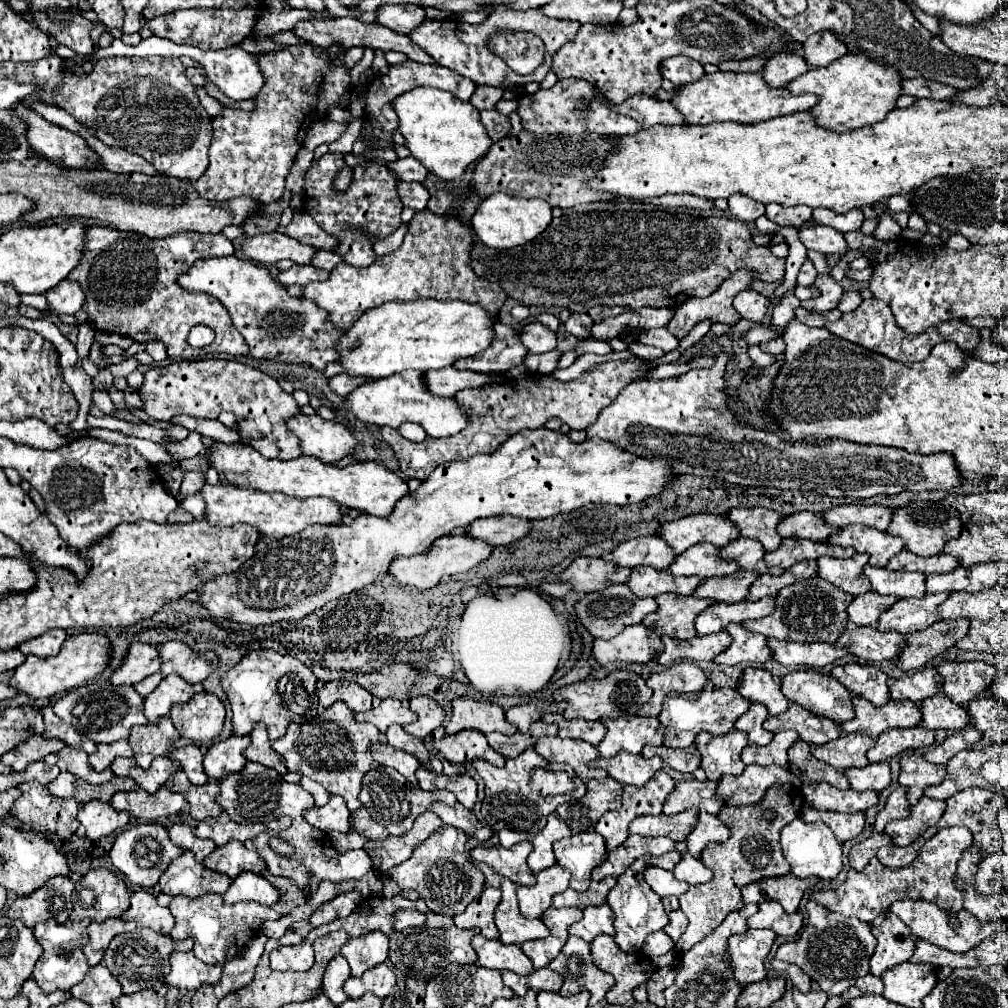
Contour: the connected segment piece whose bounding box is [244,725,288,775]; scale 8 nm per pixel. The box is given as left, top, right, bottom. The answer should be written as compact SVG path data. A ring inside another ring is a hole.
M256 725L254 731L250 733L250 747L244 751L244 757L246 761L256 761L256 763L262 763L266 767L272 767L274 771L278 771L280 775L288 773L286 765L280 765L280 755L270 747L270 739L268 739L268 733L264 729L264 725Z

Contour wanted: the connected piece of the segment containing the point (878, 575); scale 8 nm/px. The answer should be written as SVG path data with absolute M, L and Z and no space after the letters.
M866 565L864 573L870 579L872 589L882 593L882 595L896 595L900 599L904 599L904 597L924 597L926 595L924 573L888 571L888 569L872 567L872 565Z

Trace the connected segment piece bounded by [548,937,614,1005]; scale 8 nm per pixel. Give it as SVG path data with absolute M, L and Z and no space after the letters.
M570 937L560 955L548 967L562 975L564 983L560 993L564 993L564 997L588 989L592 995L590 1005L600 1003L614 985L612 977L594 965L590 943L580 937Z

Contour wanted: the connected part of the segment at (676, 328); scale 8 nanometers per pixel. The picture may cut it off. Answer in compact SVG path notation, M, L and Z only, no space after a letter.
M746 269L736 271L730 279L722 283L718 291L714 291L710 297L692 297L684 305L680 305L674 313L674 319L668 323L668 331L676 337L682 339L686 333L702 319L712 319L716 323L726 323L726 325L736 325L740 317L736 315L736 309L732 307L732 299L748 289L748 283L754 281L752 273Z

